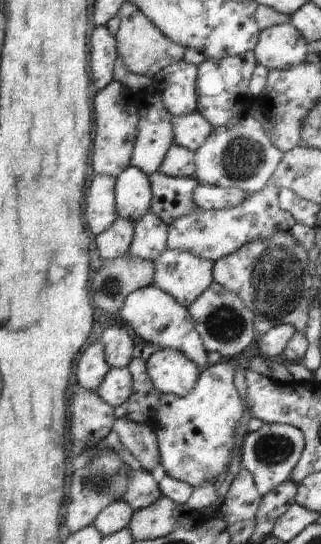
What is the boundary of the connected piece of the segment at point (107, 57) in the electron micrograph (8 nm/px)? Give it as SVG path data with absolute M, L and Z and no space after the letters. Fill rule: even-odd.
M97 26L91 33L91 53L89 67L91 79L97 89L107 87L114 79L114 67L118 59L115 36L106 26Z

